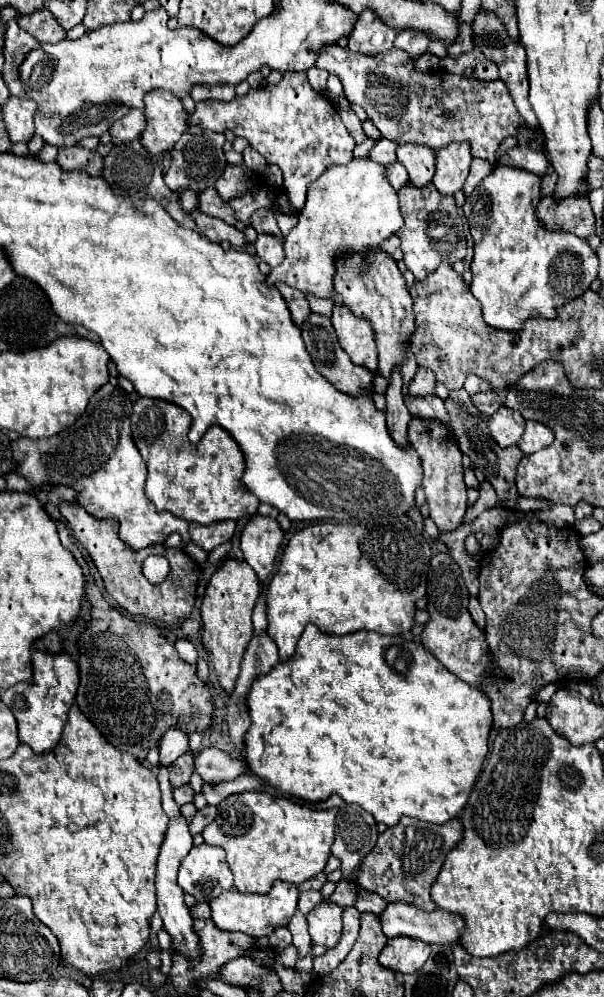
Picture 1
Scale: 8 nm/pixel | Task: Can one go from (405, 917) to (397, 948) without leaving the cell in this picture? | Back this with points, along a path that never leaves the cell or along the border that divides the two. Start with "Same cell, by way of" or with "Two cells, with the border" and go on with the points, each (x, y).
Two cells, with the border (388, 939), (393, 939), (395, 936), (408, 936), (409, 938), (414, 938), (415, 940), (422, 940), (425, 944), (430, 944), (433, 946)

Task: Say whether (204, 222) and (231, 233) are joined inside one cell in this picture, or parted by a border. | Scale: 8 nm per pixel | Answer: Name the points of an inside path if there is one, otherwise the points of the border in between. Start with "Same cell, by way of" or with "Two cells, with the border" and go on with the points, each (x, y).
Same cell, by way of (219, 226)

